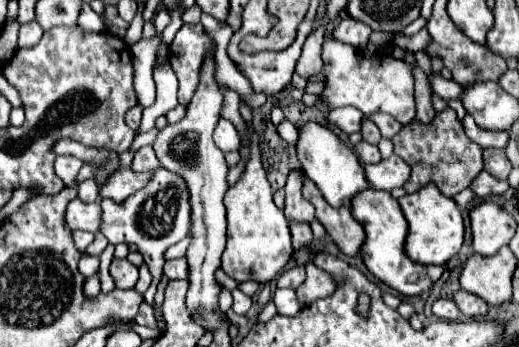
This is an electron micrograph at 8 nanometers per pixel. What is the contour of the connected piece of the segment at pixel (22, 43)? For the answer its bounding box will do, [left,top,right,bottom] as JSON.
[19,20,43,48]

